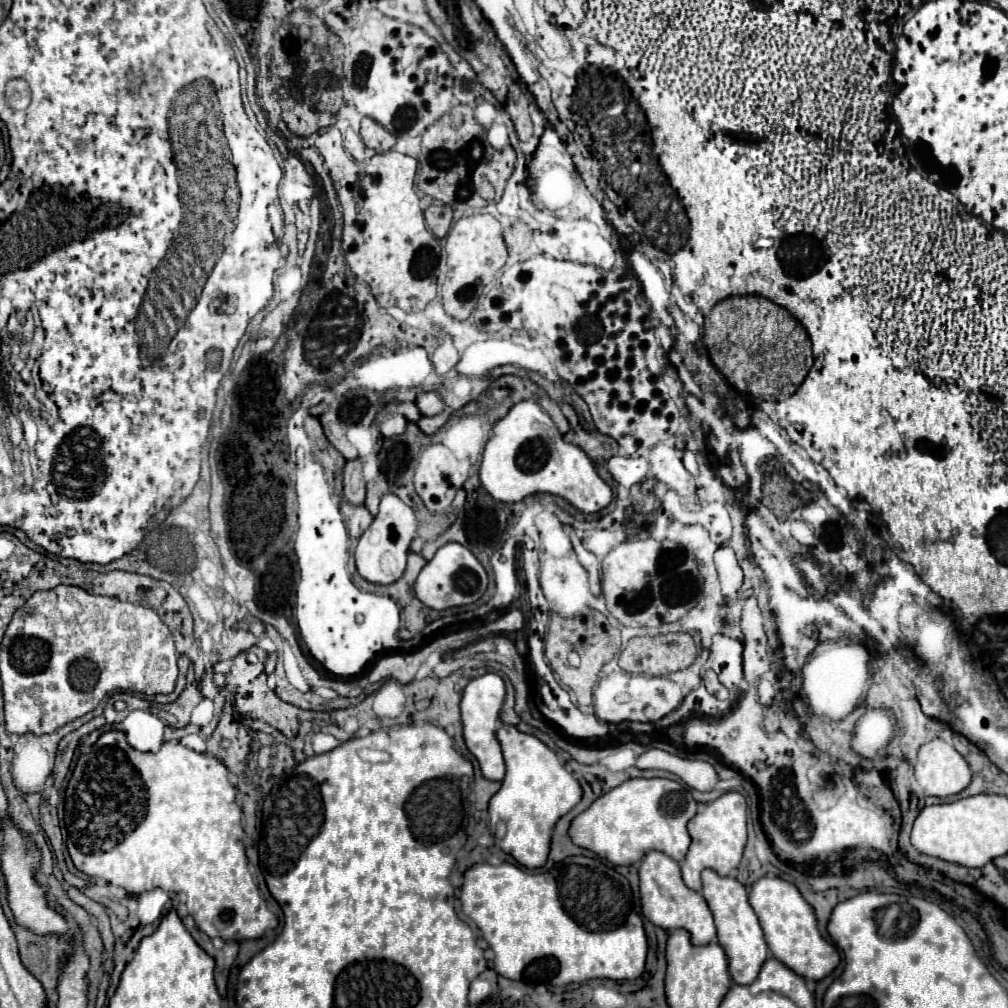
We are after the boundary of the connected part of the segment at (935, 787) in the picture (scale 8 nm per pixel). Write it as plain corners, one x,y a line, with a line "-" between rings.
940,738
922,746
914,774
918,784
938,798
962,792
972,780
972,770
964,756

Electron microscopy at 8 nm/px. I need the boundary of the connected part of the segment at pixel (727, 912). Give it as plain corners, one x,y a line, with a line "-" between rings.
714,870
702,872
702,882
704,882
702,896
706,898
706,902
714,914
714,922
718,928
718,942
726,950
732,980
736,984
752,984
756,980
762,964
768,958
768,944
764,940
764,932
760,928
758,916
748,902
748,892
736,878
718,876

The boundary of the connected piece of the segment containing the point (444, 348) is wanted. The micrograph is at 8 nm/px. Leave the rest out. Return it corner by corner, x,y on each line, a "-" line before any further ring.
446,336
444,338
444,342
434,350
434,354
432,354
432,362
434,362
434,366
436,366
436,372
442,376
442,374
448,374
456,364
458,364
458,350
456,350
456,346
454,346
454,342
452,342
452,338
450,336

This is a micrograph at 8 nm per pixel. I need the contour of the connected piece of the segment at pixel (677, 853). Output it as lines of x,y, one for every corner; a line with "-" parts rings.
666,778
626,780
596,798
588,810
572,820
570,838
576,846
588,848
616,866
632,866
652,850
664,852
680,862
692,842
686,824
696,816
696,806
690,790
680,782

